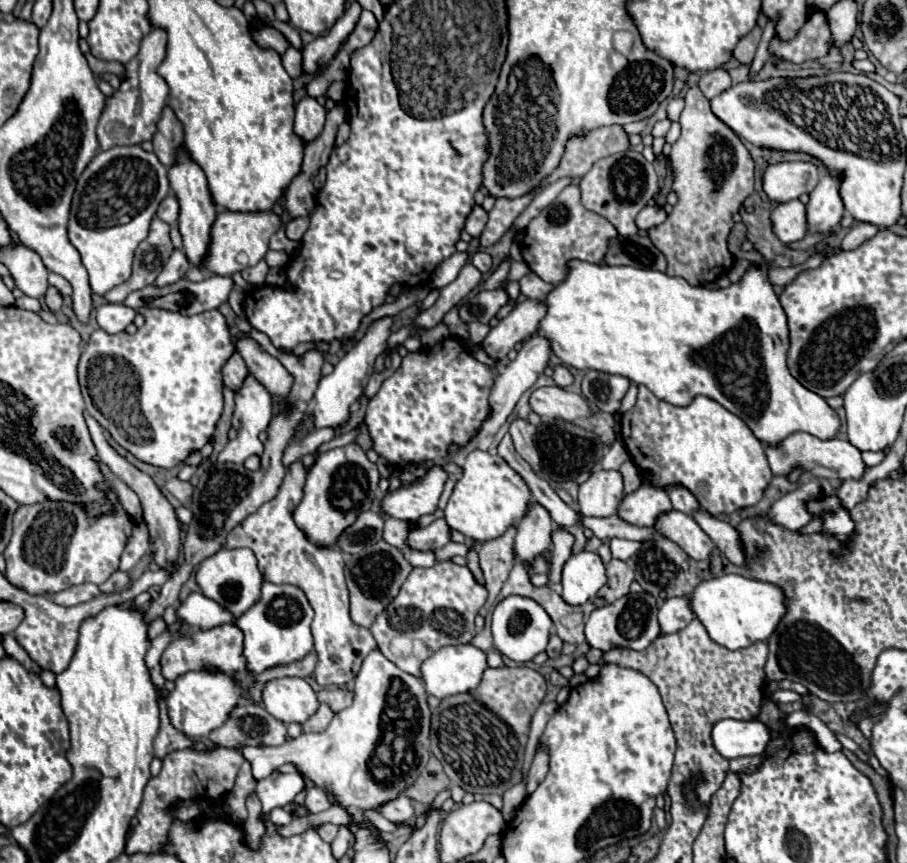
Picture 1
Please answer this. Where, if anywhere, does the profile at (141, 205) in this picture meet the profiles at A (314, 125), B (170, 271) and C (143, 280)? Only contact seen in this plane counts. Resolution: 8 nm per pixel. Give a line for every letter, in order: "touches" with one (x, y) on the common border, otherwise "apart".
A: apart
B: apart
C: touches (132, 259)

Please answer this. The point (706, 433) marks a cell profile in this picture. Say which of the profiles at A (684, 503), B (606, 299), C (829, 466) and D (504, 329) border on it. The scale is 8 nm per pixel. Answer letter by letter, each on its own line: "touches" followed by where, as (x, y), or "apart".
A: touches (688, 489)
B: touches (709, 398)
C: touches (767, 461)
D: apart

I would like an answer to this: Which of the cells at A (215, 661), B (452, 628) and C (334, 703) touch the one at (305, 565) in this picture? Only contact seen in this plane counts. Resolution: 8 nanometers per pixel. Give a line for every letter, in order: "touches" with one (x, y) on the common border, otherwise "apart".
A: apart
B: touches (373, 637)
C: touches (334, 686)

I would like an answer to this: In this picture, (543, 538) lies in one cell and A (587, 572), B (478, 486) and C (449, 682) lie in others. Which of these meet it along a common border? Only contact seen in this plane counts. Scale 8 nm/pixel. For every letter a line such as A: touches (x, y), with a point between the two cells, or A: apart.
A: apart
B: touches (524, 513)
C: apart

